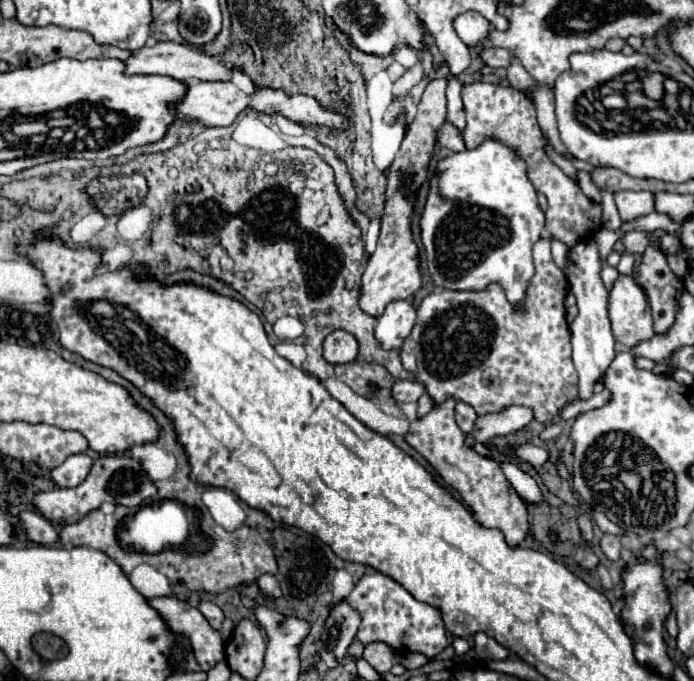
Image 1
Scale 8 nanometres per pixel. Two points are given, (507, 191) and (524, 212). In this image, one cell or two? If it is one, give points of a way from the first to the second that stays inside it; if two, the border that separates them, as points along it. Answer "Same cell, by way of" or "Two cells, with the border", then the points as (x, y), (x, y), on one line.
Same cell, by way of (514, 197)

